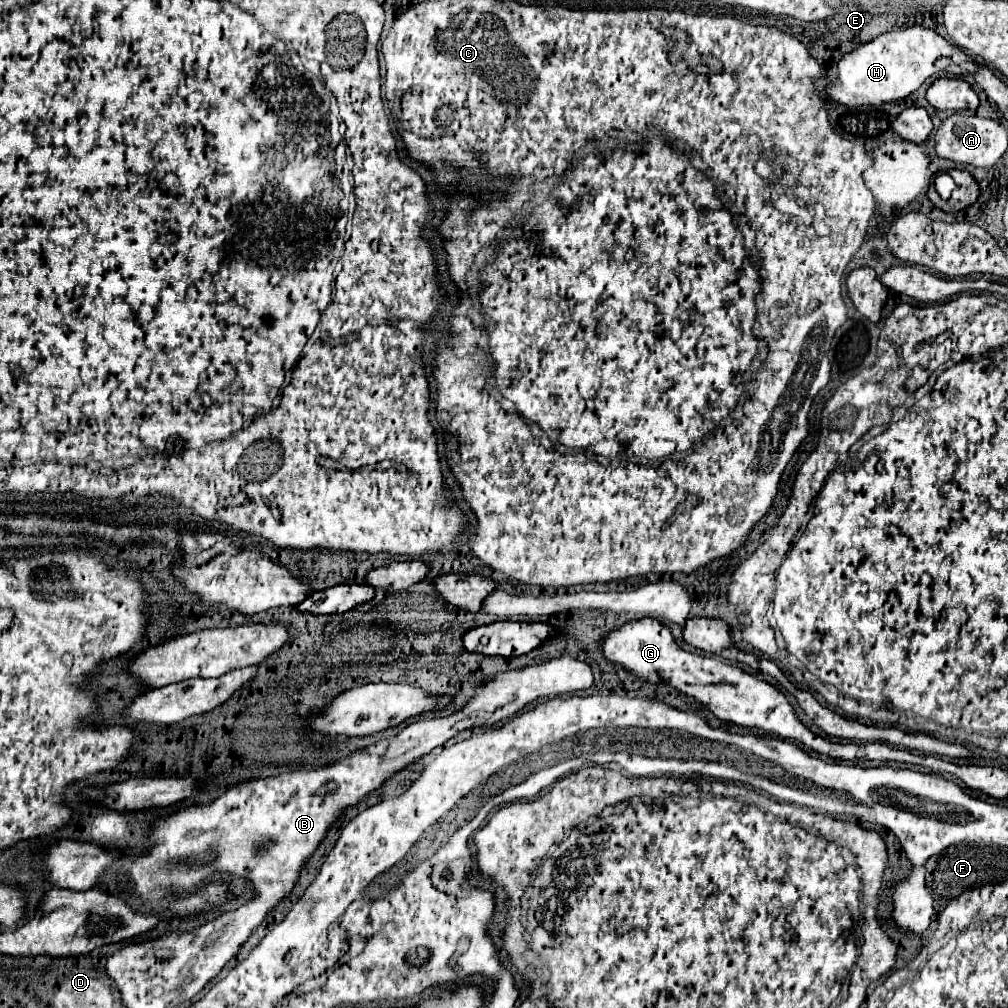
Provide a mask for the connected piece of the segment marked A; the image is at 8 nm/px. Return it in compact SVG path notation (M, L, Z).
M955 113L947 117L935 133L935 153L941 159L949 159L949 161L963 163L963 165L991 167L995 165L995 161L1001 159L1005 149L1007 149L1007 131L993 119Z

